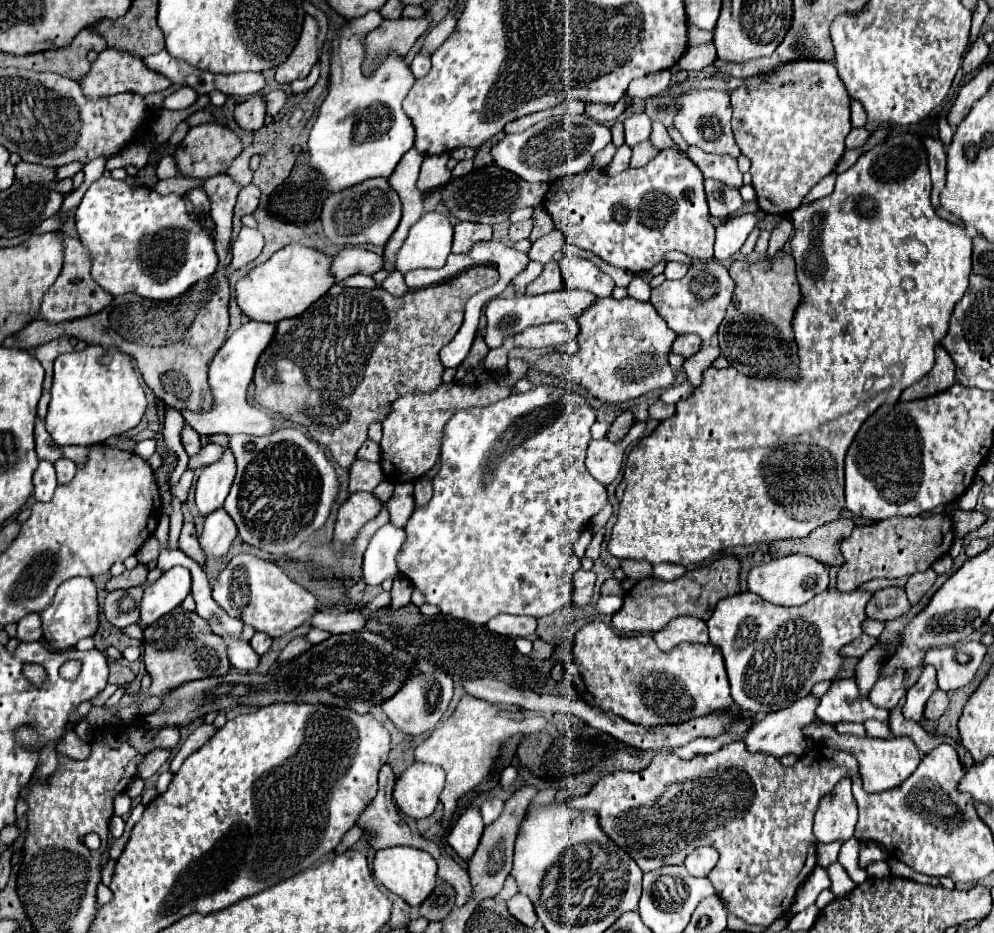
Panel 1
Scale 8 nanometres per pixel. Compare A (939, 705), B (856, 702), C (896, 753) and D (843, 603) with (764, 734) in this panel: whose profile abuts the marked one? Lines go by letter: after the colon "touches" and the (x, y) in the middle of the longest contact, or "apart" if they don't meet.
A: apart
B: touches (815, 709)
C: touches (804, 734)
D: touches (784, 708)

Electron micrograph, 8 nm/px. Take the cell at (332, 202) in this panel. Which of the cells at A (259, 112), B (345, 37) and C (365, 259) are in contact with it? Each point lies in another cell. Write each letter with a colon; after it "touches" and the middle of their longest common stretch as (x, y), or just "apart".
A: apart
B: touches (357, 183)
C: touches (352, 246)

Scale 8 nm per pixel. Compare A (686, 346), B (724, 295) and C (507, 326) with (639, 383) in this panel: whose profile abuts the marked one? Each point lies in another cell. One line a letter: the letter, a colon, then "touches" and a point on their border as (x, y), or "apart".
A: touches (672, 342)
B: touches (662, 317)
C: touches (587, 308)

